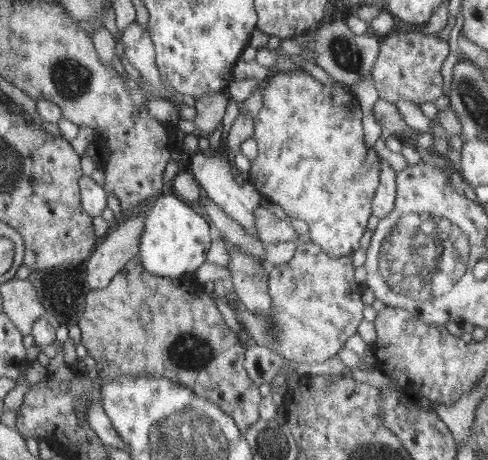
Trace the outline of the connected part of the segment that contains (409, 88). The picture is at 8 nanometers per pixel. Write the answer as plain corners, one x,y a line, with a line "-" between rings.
395,31
389,34
381,39
379,54
371,69
371,75
378,95
381,99
392,103
398,100
411,100
413,104
420,106
423,102
434,102
439,96
443,95
441,66
443,66
447,56
449,56
449,44
441,40
438,35
422,34
419,32
409,32
409,34
406,34
402,31

